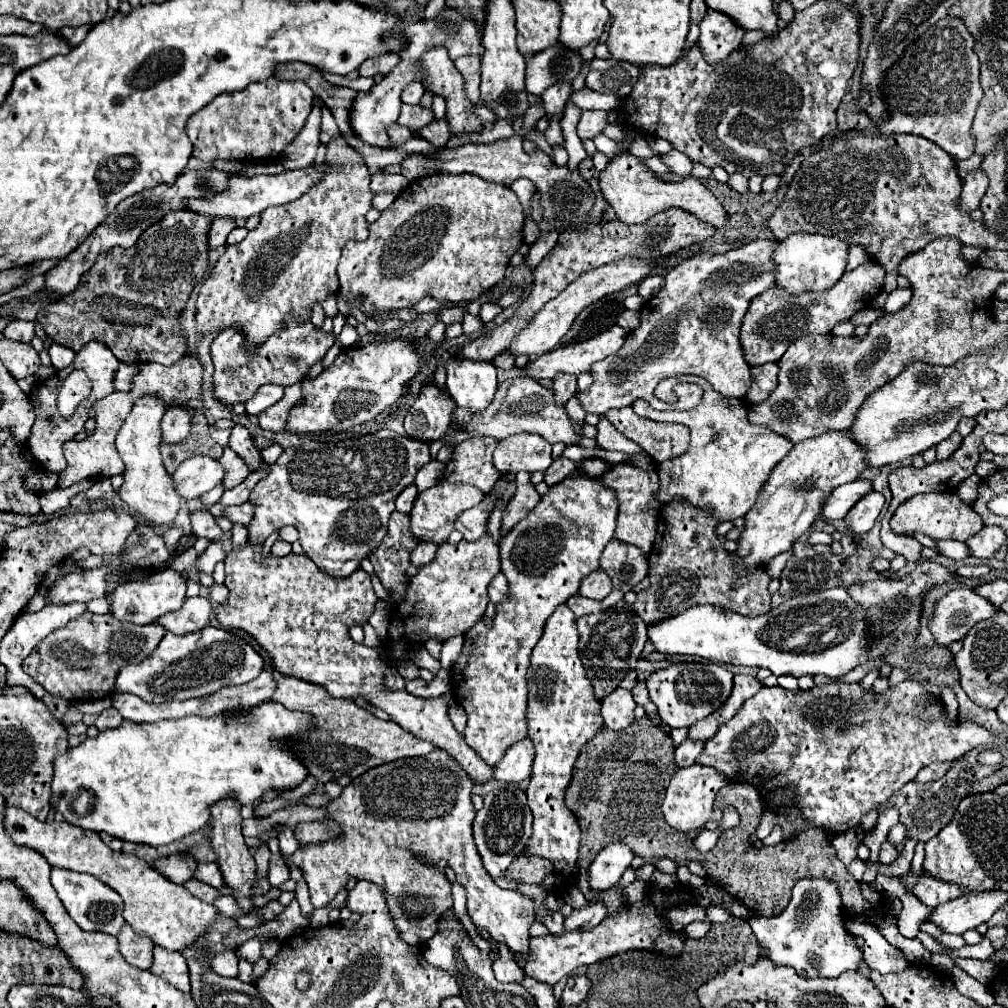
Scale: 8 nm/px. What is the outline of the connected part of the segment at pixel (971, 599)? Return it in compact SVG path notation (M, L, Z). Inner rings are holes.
M954 588L934 604L934 616L930 618L928 628L940 646L950 646L956 640L964 640L976 622L986 620L996 612L998 608L970 588Z

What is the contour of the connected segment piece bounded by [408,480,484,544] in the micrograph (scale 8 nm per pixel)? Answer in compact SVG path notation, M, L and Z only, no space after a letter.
M440 480L436 486L424 490L418 494L414 508L410 510L410 532L420 542L434 542L442 544L454 530L454 522L458 514L462 514L468 508L474 508L478 502L482 502L484 494L478 492L478 488L470 484L448 484L446 480Z

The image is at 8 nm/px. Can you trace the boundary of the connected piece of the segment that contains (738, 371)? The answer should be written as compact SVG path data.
M756 240L726 254L700 252L694 254L692 258L686 258L682 264L674 266L666 274L664 288L652 300L644 302L640 310L640 326L628 334L622 350L618 350L618 354L610 354L610 358L604 358L602 362L596 362L590 370L594 380L592 386L588 390L576 392L580 406L586 410L586 414L604 414L610 408L632 406L632 402L640 398L650 402L654 410L672 410L658 408L658 400L654 398L652 392L662 378L680 374L694 374L706 378L712 384L712 388L726 398L744 398L750 388L750 366L744 360L738 330L752 298L774 286L772 274L774 264L770 256L776 244L778 244L776 240Z

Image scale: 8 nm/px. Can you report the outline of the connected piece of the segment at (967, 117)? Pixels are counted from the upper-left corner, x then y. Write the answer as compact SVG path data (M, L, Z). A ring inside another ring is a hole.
M950 16L936 22L924 36L920 36L914 44L910 44L908 50L902 54L900 62L892 66L886 74L884 92L886 92L886 104L888 104L890 118L878 124L882 134L894 134L894 132L916 134L916 136L922 136L938 144L944 152L948 152L956 160L970 158L974 152L974 138L970 134L970 126L972 126L977 110L972 109L974 116L970 114L970 94L982 94L982 88L978 82L980 60L972 52L972 46L974 46L974 36L966 30L966 26L960 20L950 18Z

